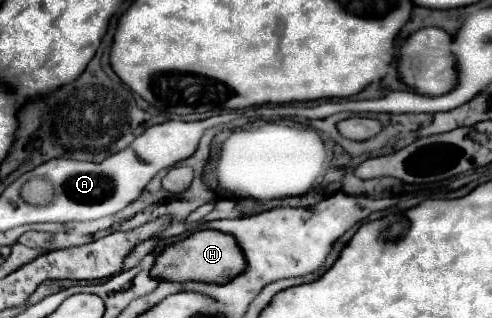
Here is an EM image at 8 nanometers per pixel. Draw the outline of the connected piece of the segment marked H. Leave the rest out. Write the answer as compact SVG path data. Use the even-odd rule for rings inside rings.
M200 230L194 232L190 238L168 246L158 258L152 268L152 278L166 280L166 282L208 282L208 284L226 284L234 276L244 270L246 262L230 234L216 232L216 230Z

